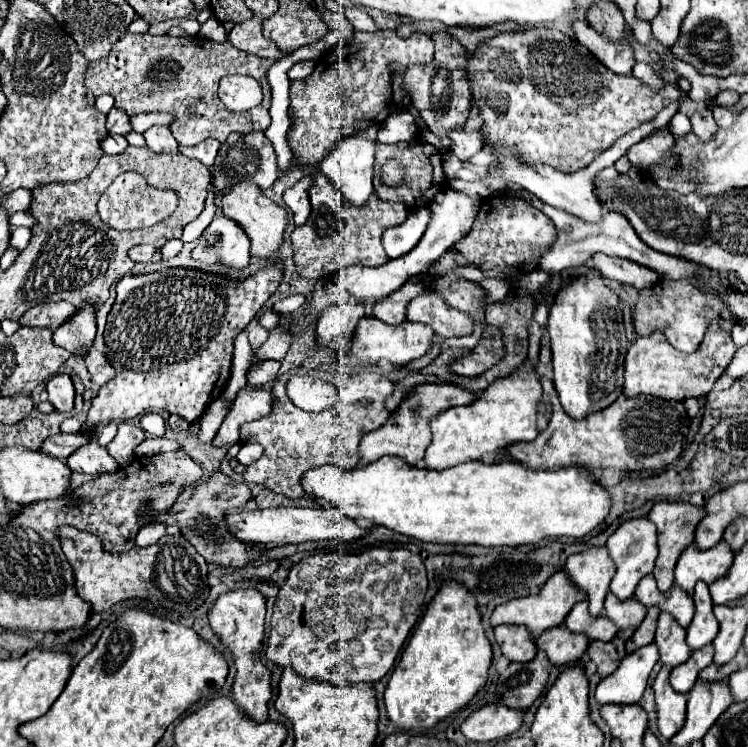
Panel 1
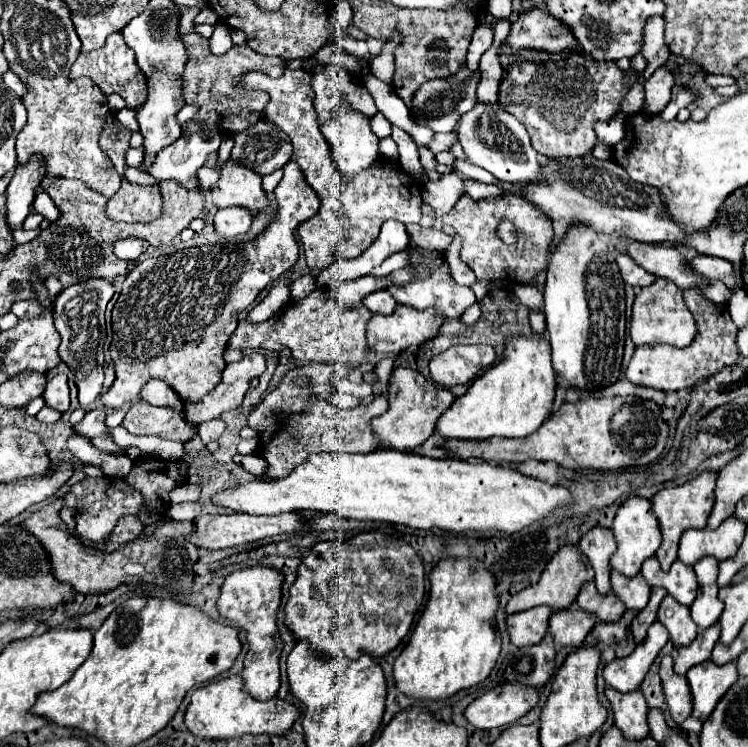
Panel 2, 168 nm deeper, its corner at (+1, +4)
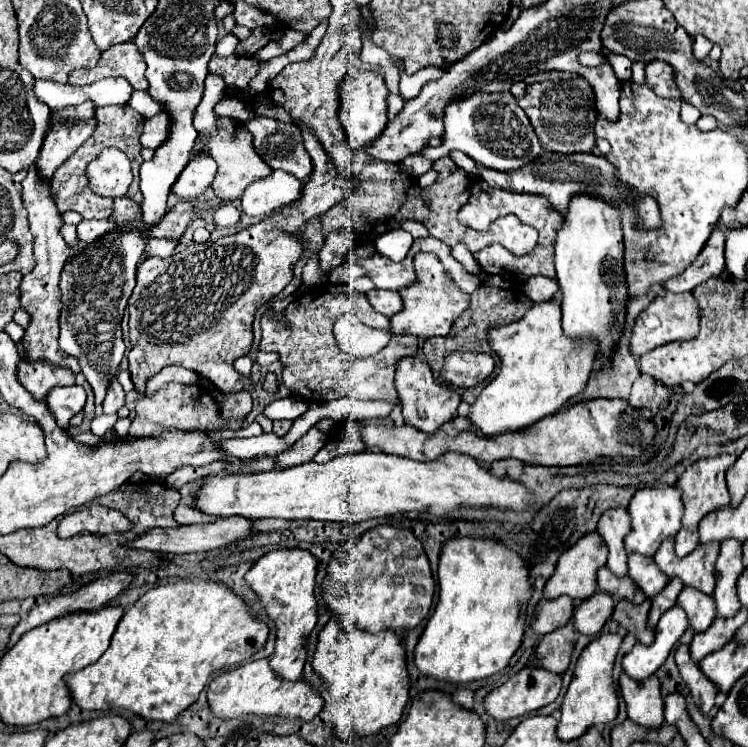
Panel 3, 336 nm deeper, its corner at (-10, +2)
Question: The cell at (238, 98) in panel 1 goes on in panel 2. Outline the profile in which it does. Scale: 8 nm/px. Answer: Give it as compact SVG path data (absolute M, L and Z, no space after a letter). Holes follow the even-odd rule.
M285 70L279 78L269 78L263 72L247 72L241 84L251 90L263 90L271 96L267 104L267 120L279 130L287 132L293 144L291 160L299 164L307 184L321 200L317 216L299 224L297 234L307 266L313 270L325 270L335 260L353 260L361 256L375 242L379 226L385 220L396 219L405 225L418 224L421 218L421 190L413 180L389 168L389 164L383 160L373 164L373 168L353 176L341 175L337 168L333 168L333 160L329 160L329 146L325 144L317 124L309 76L311 72L307 70Z

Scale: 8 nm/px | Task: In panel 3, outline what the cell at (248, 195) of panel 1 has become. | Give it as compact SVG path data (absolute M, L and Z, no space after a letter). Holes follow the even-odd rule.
M220 116L216 120L216 126L218 126L218 132L216 136L212 136L210 140L204 140L202 136L196 140L196 146L192 150L190 156L196 156L196 154L208 154L216 160L218 164L218 172L214 176L214 182L212 182L212 190L214 194L224 200L224 202L234 202L234 200L240 200L242 192L246 190L246 186L250 182L254 182L256 178L264 178L272 172L270 166L266 166L266 162L256 154L254 146L252 146L252 134L246 130L244 122L240 120L232 120L232 118L226 118L226 116Z

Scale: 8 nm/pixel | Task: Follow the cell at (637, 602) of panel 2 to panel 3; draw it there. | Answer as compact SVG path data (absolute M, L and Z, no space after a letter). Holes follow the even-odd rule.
M634 552L628 556L628 576L646 592L648 598L656 596L668 584L668 576L660 572L652 556L642 556Z

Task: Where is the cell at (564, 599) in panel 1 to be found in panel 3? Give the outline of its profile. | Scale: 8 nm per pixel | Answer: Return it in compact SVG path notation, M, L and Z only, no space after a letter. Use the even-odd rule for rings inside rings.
M598 532L586 534L584 538L580 538L580 542L576 542L568 552L564 552L558 558L556 570L544 588L544 596L558 598L558 596L566 594L574 602L582 602L582 600L590 598L596 592L596 572L600 566L606 564L606 556L608 556L608 548L604 546L604 540L600 538L600 534Z

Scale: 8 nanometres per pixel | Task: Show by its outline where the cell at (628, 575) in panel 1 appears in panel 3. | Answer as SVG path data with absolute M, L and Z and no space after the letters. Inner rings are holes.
M652 486L652 488L640 488L634 498L628 504L632 524L630 532L624 538L626 552L640 552L644 556L654 556L658 546L666 536L674 536L680 530L680 518L682 518L682 500L680 500L680 488L678 486Z

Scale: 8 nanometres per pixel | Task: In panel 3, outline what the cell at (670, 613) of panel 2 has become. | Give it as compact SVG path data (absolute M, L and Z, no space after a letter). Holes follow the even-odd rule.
M684 586L684 590L678 596L678 604L686 610L690 626L696 632L704 632L716 618L714 596L702 594L700 590L696 590L692 586Z

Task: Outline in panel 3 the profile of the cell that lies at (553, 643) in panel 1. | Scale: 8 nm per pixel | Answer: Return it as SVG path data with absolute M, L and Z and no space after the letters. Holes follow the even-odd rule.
M598 590L592 598L586 598L576 606L572 622L580 634L594 636L602 630L602 626L612 616L612 612L614 612L612 596Z

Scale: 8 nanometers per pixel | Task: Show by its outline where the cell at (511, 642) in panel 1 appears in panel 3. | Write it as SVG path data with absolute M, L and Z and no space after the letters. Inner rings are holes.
M568 596L554 598L554 600L542 598L536 606L532 628L538 634L554 632L554 630L562 628L564 624L568 624L572 614L574 614L574 600L572 598L568 598Z

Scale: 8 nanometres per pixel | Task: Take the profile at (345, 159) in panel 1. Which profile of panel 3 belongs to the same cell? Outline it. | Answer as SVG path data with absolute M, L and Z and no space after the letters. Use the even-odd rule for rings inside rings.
M348 68L344 82L340 84L340 122L346 132L346 138L352 146L352 150L364 150L368 148L382 132L388 122L386 118L386 98L388 98L388 88L384 82L384 76L374 72L374 70L358 70L358 68Z

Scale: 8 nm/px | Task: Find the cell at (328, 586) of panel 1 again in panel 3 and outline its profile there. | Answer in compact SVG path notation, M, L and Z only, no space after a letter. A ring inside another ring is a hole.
M378 526L366 532L362 540L348 542L332 554L328 574L322 582L322 596L332 614L340 616L340 622L342 626L346 626L346 630L352 628L352 624L356 624L358 628L368 630L372 634L388 628L398 634L404 634L404 630L414 628L422 618L426 618L434 596L434 578L430 572L426 552L420 540L410 530L398 526Z

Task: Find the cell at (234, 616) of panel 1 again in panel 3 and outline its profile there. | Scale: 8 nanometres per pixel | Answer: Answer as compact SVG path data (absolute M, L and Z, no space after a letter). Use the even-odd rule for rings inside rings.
M282 548L264 554L258 562L254 562L252 570L246 574L246 582L258 596L262 598L268 616L276 622L276 650L270 658L272 670L286 680L300 680L304 662L308 656L306 638L314 630L318 620L318 604L316 604L316 572L318 560L308 550L300 548Z

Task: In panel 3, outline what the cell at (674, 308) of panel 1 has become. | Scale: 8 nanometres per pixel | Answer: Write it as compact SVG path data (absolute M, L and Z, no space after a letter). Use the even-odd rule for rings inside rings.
M666 292L664 298L656 296L654 302L636 318L630 336L630 354L642 356L660 344L668 344L674 340L690 340L696 334L698 334L698 304L692 292L684 292L684 294Z

